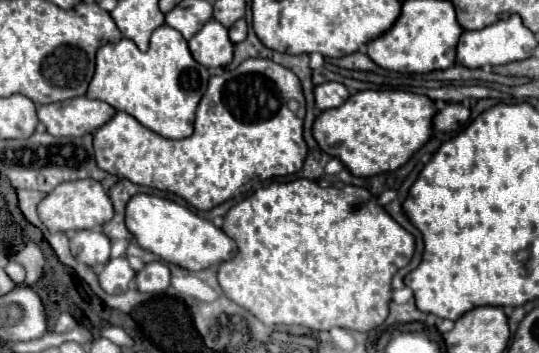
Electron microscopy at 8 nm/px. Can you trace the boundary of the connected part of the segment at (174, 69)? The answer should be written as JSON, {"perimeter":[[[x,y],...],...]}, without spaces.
{"perimeter":[[[160,25],[150,37],[148,51],[140,51],[130,39],[102,45],[96,53],[96,71],[86,97],[106,101],[162,137],[184,139],[192,135],[194,113],[208,79],[208,69],[192,59],[186,39],[176,29]]]}

